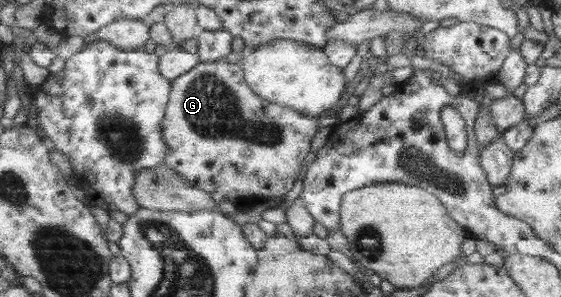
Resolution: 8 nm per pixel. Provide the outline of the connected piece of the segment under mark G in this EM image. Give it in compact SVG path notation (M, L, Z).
M200 61L194 69L178 78L173 81L163 122L164 139L168 144L165 163L168 166L178 170L190 186L212 194L218 205L221 201L229 201L241 211L274 197L285 197L288 191L292 191L302 163L310 155L312 139L320 129L319 117L304 115L293 107L262 98L247 83L240 61Z

